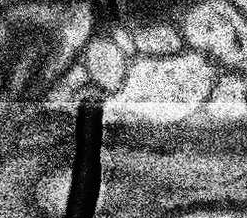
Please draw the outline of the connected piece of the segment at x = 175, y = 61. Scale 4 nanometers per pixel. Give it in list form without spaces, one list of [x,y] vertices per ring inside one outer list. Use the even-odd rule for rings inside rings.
[[[182,48],[179,53],[171,56],[138,57],[130,65],[125,83],[118,90],[111,92],[111,100],[100,102],[100,121],[105,124],[118,122],[121,126],[177,126],[180,122],[195,117],[200,110],[206,109],[218,77],[219,70],[213,59],[200,50]]]

